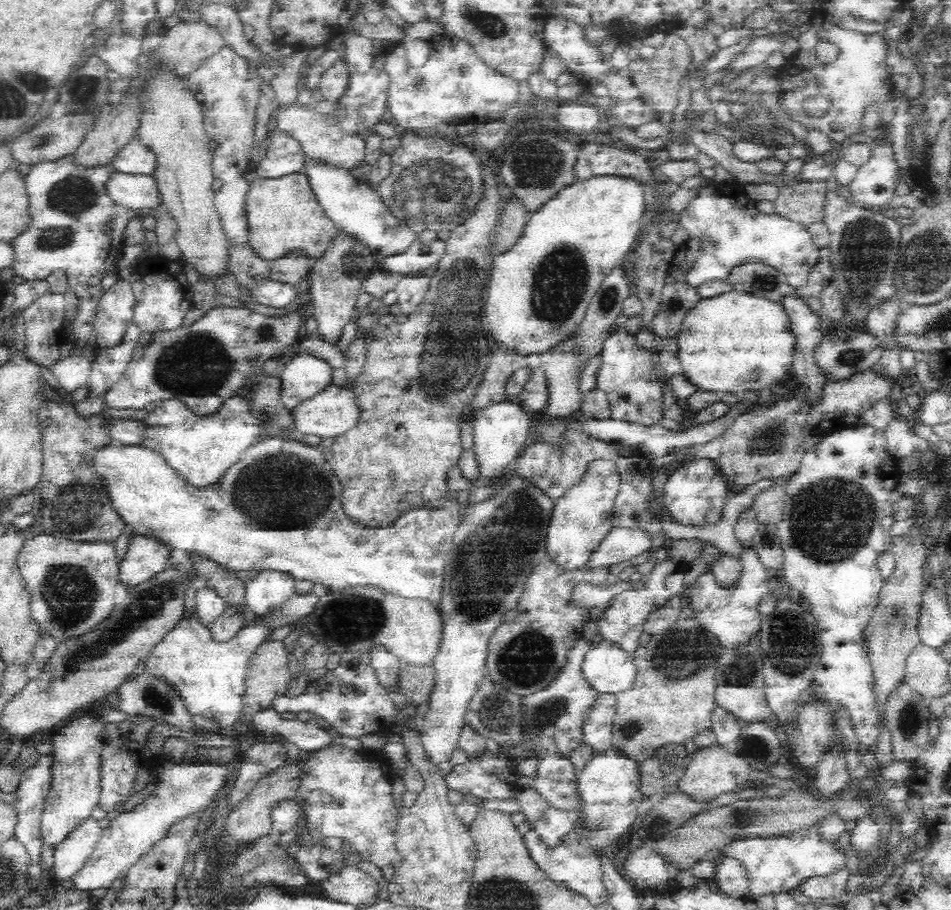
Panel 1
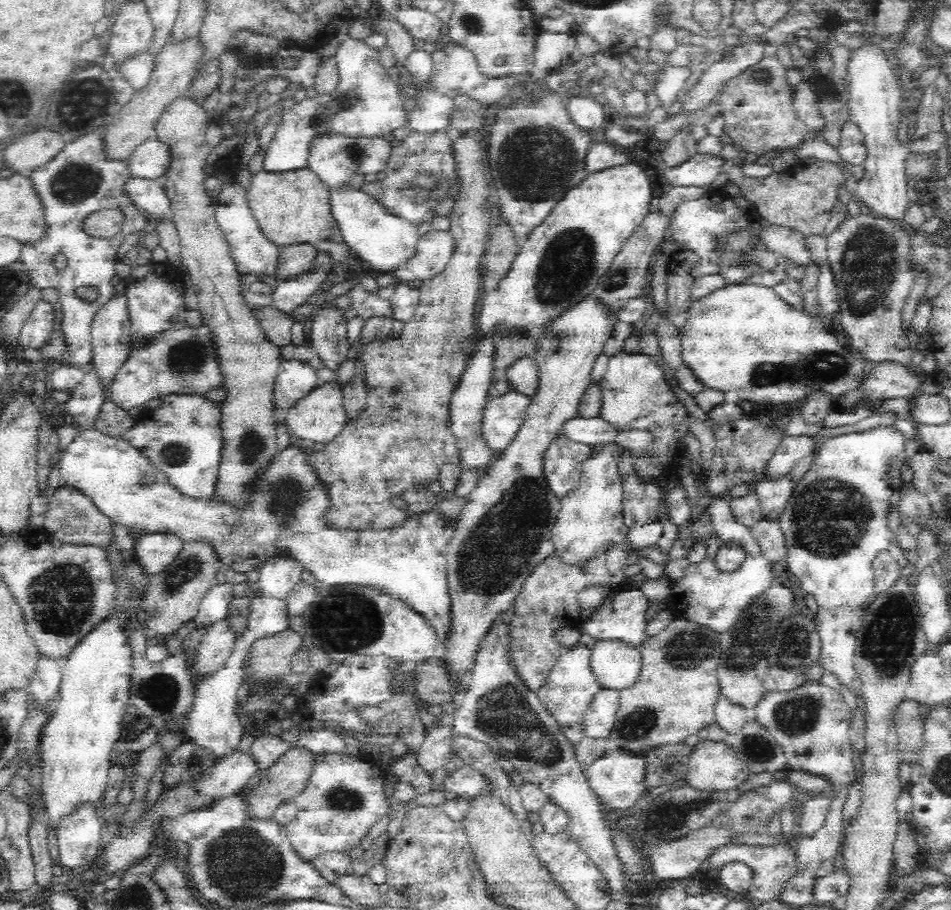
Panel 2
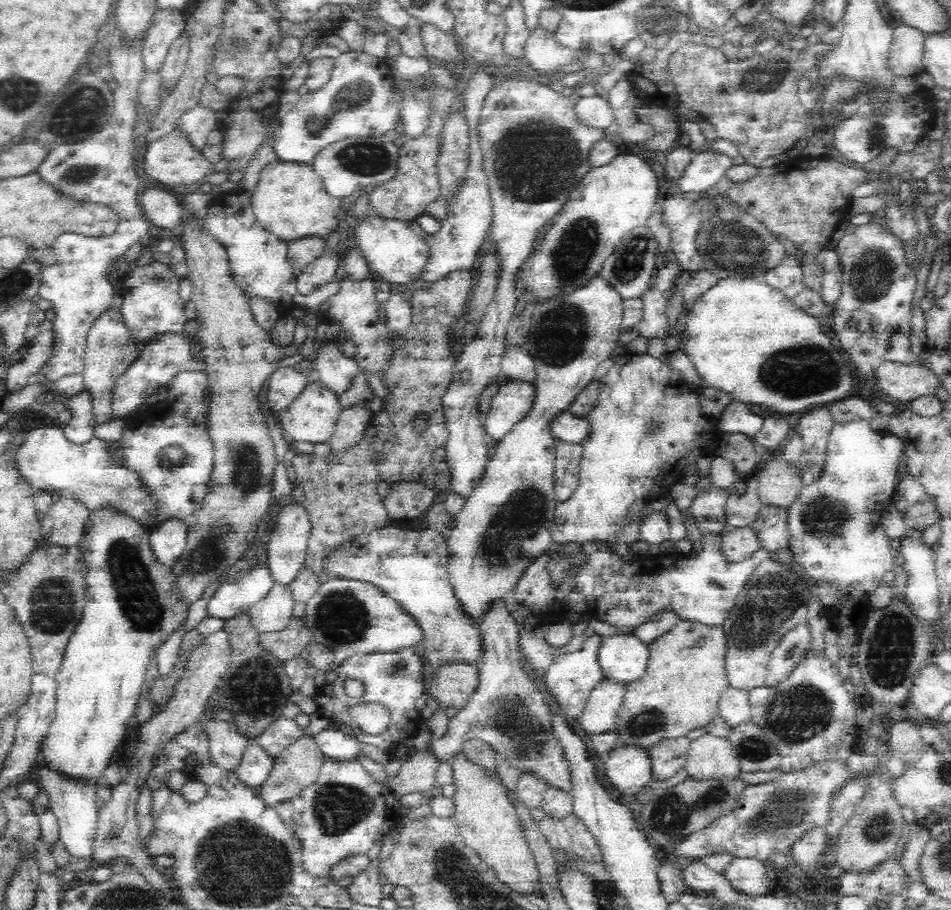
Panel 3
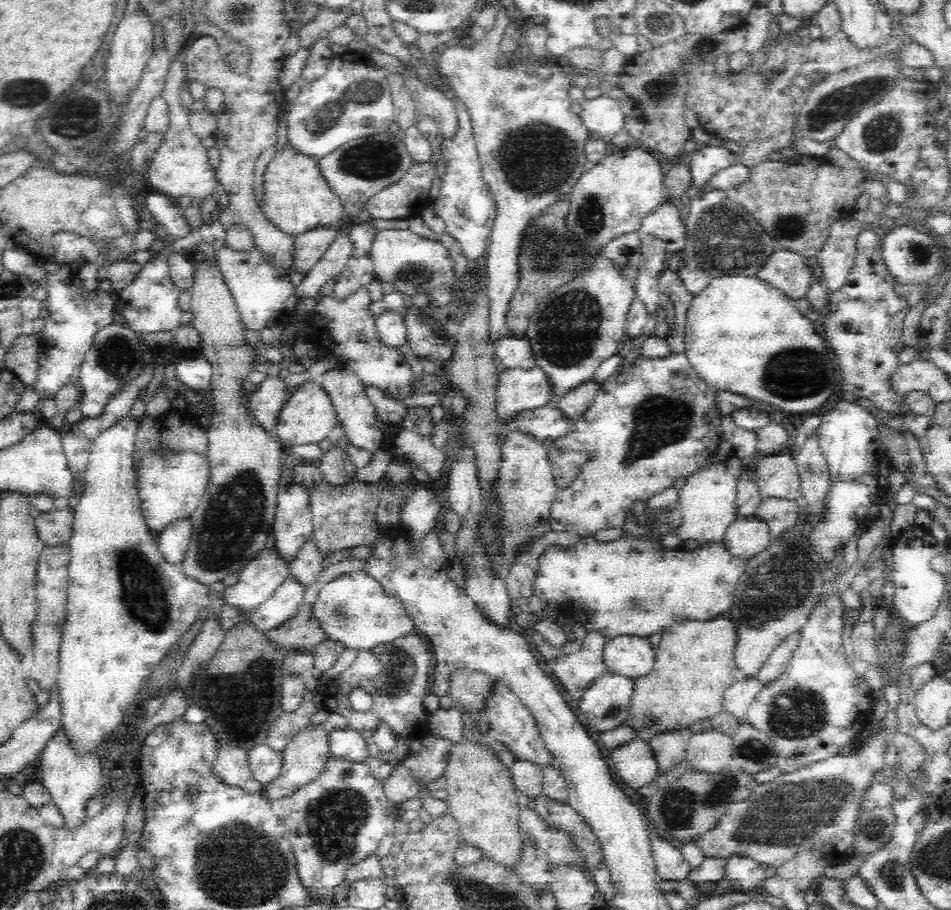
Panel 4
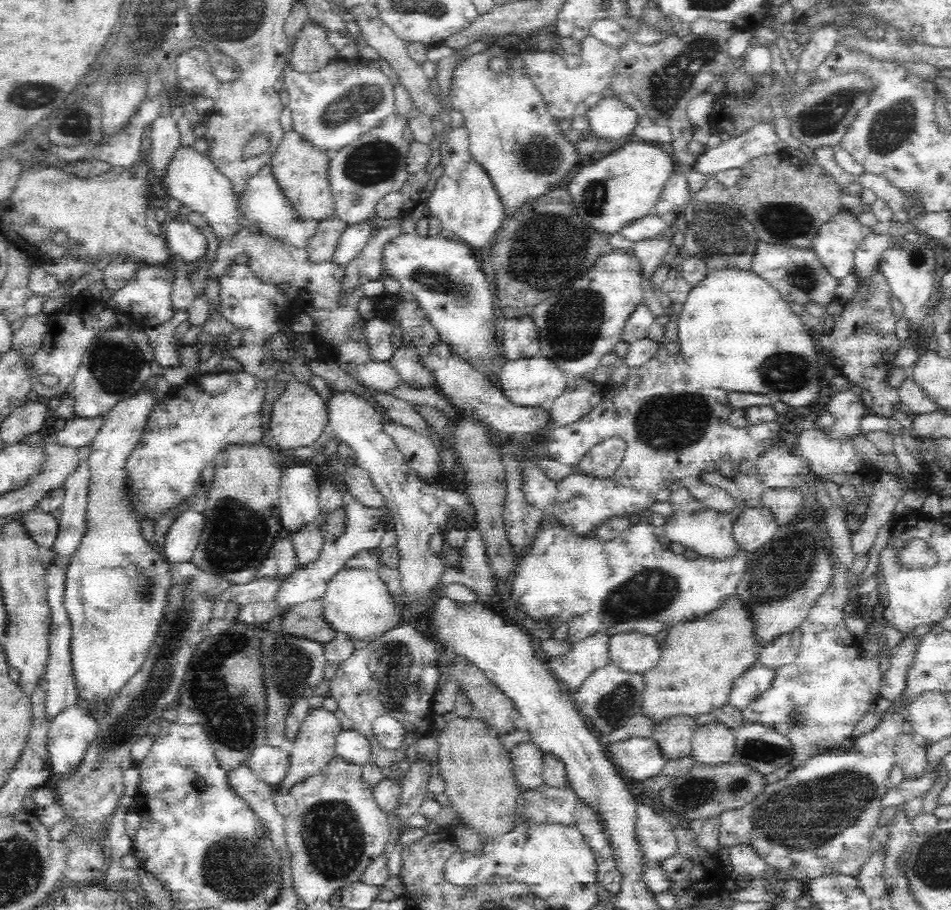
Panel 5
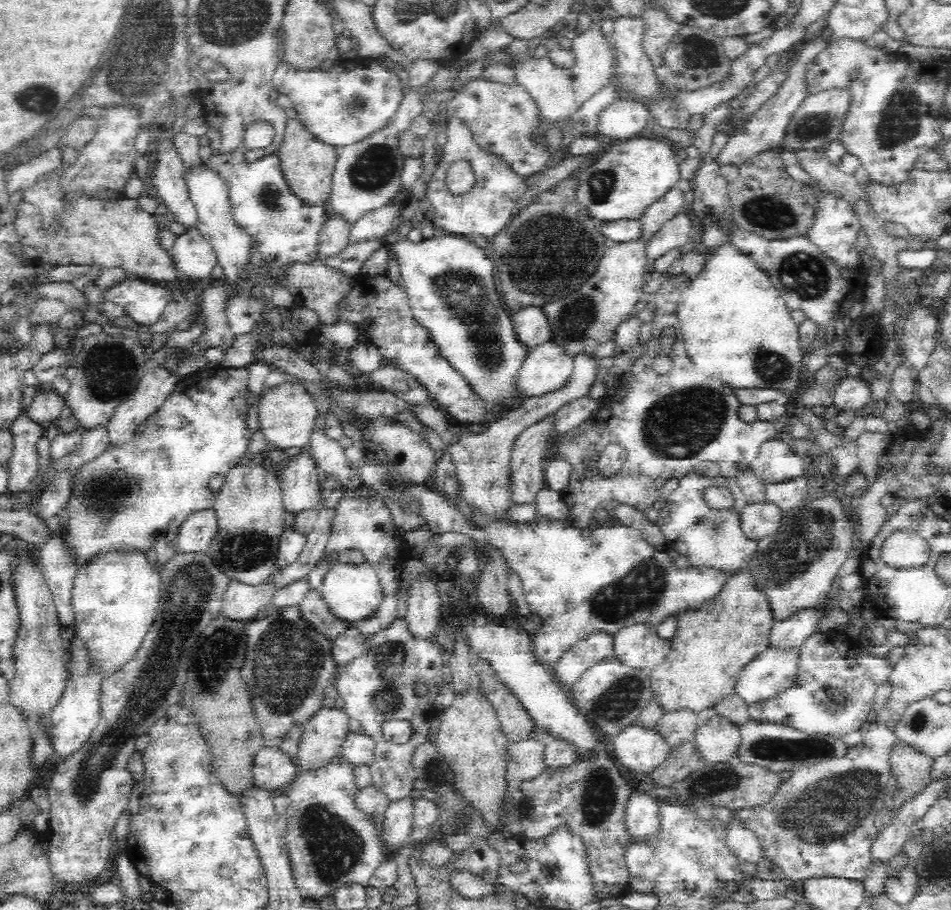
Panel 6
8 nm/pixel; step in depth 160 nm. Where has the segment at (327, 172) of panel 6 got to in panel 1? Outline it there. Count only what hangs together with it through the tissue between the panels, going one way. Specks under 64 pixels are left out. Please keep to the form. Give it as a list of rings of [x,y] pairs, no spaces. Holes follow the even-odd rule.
[[[301,172],[282,178],[263,179],[256,177],[249,184],[245,200],[247,220],[247,245],[264,261],[299,253],[308,260],[316,260],[337,231],[335,224],[325,215],[310,183]]]

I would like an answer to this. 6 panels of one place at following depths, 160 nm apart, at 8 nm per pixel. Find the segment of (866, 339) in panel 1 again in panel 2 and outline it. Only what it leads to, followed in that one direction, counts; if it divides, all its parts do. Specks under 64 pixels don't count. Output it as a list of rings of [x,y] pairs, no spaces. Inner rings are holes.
[[[752,284],[727,285],[724,289],[694,301],[681,331],[683,364],[706,389],[725,393],[736,390],[740,401],[763,404],[791,404],[808,396],[808,391],[824,390],[834,397],[859,388],[866,359],[860,351],[850,352],[828,334],[824,322],[784,303],[772,288]]]

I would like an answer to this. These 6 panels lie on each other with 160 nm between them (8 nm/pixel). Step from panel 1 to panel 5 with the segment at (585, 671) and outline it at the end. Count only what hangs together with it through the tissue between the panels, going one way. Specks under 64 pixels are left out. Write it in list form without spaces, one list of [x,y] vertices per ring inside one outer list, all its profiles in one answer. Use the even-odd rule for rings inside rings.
[[[628,632],[609,637],[608,652],[612,666],[643,675],[658,664],[661,645],[654,636]]]

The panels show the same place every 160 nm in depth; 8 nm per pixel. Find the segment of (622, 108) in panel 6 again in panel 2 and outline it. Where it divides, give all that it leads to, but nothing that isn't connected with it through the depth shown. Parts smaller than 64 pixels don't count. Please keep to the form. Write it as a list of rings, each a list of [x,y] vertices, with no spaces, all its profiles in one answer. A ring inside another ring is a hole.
[[[592,94],[571,96],[567,104],[567,113],[574,126],[584,131],[604,127],[611,119],[606,116],[600,102]]]

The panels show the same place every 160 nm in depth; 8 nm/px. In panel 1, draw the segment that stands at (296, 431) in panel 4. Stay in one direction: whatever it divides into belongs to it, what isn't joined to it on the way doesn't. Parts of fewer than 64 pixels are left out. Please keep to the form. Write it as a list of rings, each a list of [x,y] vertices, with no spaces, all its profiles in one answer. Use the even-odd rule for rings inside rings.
[[[330,384],[320,394],[311,400],[306,400],[293,412],[294,430],[302,432],[302,435],[312,435],[315,438],[334,438],[348,432],[358,424],[361,411],[355,392],[351,388],[344,388]]]

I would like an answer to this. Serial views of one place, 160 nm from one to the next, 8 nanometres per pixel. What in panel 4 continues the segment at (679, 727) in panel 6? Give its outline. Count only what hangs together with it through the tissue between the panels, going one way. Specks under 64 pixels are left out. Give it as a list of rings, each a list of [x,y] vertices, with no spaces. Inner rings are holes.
[[[682,728],[676,732],[664,732],[649,741],[658,764],[658,775],[671,772],[676,764],[686,759],[687,745],[693,736],[690,729]]]

